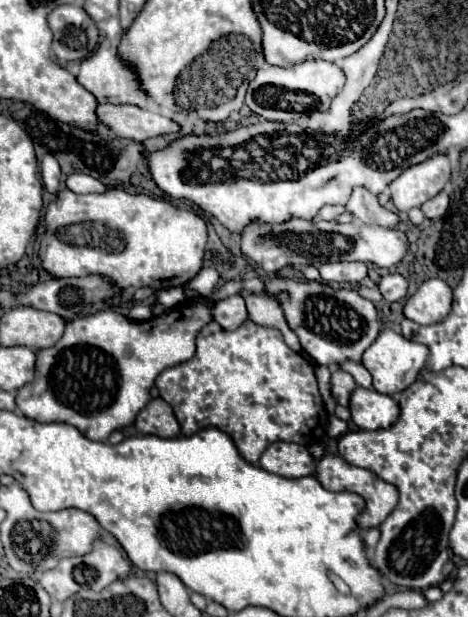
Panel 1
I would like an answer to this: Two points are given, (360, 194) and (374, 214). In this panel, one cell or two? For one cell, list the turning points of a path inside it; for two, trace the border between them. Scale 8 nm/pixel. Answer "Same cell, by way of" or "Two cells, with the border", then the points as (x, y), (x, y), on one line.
Same cell, by way of (361, 210), (372, 215)

